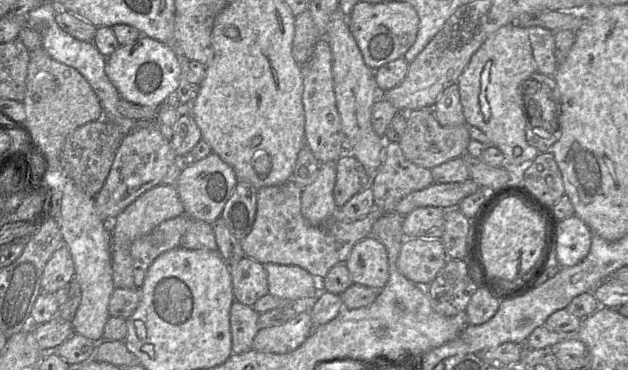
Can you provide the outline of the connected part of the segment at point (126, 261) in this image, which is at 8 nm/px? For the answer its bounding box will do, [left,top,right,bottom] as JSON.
[110,184,184,288]

